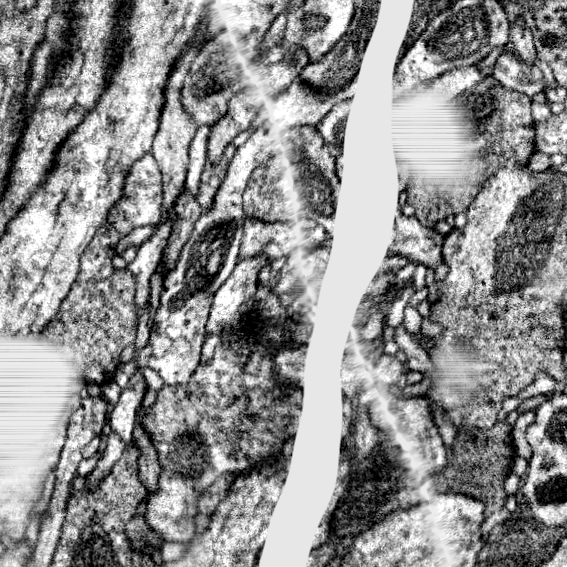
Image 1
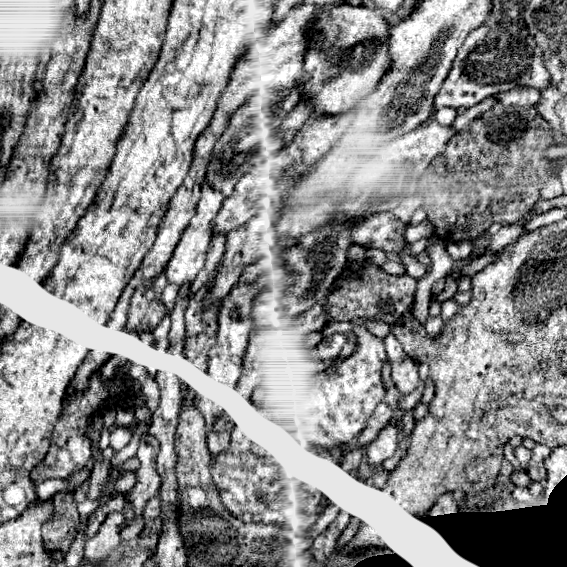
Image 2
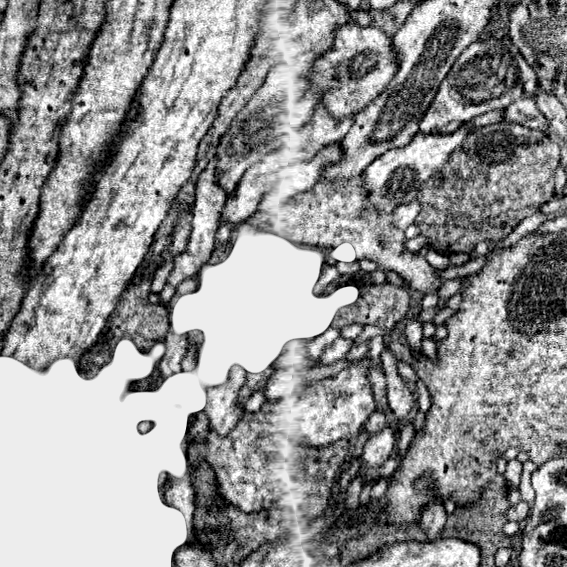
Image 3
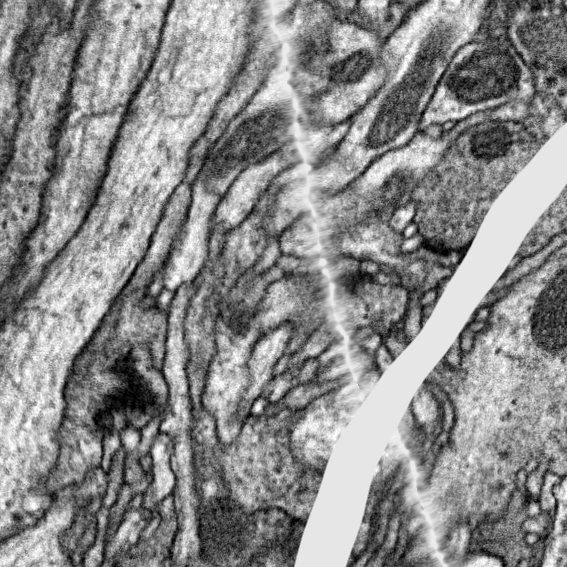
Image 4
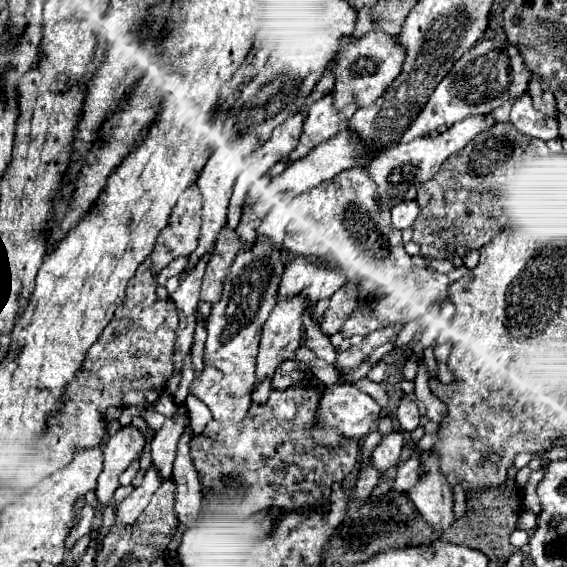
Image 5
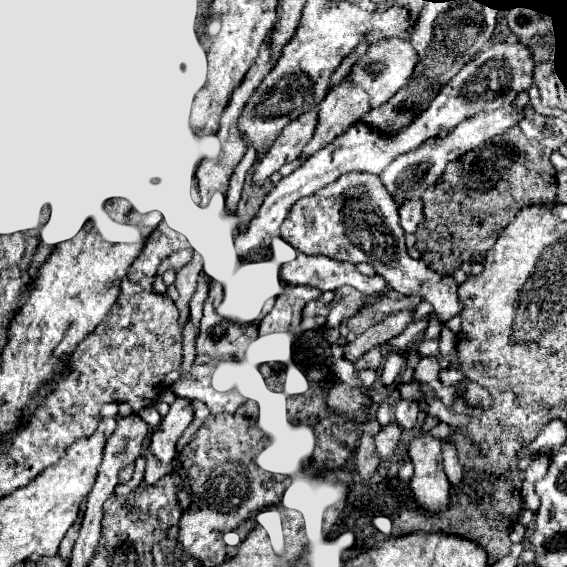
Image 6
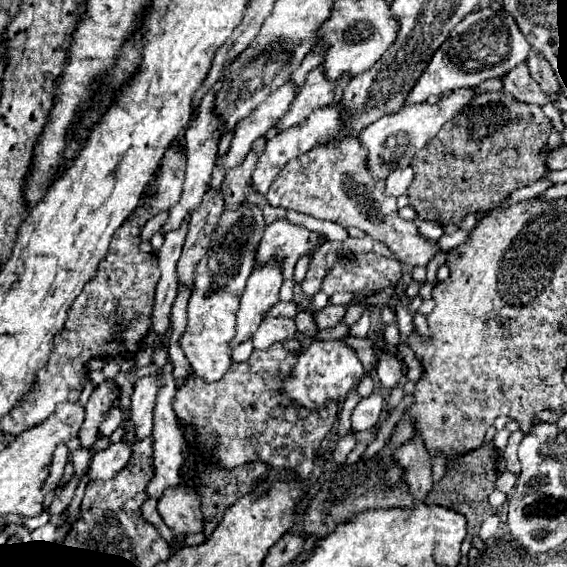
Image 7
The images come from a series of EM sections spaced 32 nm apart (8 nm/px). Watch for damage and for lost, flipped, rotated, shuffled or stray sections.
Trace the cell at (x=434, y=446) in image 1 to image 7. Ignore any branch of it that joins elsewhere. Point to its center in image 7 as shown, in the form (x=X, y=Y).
(x=413, y=456)

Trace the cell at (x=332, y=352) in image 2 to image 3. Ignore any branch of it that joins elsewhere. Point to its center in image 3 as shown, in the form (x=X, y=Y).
(x=338, y=350)

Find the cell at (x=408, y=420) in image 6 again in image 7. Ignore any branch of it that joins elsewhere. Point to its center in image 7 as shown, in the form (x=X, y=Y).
(x=389, y=369)

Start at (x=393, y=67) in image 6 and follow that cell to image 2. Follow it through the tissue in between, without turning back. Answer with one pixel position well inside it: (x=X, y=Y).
(x=350, y=57)

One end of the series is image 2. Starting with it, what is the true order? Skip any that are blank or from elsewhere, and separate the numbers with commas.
2, 4, 3, 7, 5, 1, 6

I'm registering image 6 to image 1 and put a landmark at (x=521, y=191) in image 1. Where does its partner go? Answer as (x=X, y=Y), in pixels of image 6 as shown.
(x=541, y=242)

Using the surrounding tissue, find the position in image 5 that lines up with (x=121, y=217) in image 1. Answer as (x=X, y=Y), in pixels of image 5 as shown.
(x=166, y=245)

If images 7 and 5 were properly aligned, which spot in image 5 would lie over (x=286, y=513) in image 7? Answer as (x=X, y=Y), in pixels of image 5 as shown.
(x=307, y=557)

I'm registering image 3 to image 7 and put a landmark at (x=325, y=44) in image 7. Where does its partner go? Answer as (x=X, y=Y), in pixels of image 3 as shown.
(x=331, y=76)

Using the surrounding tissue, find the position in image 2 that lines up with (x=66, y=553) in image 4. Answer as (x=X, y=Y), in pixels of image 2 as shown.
(x=48, y=546)

